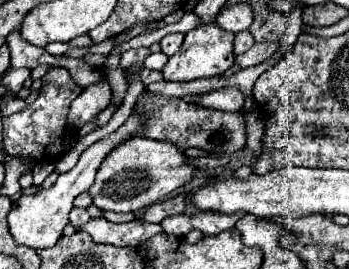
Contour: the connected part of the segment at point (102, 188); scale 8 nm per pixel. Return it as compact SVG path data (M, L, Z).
M131 138L111 150L97 170L95 182L89 190L93 204L101 210L113 212L137 212L163 200L175 188L187 184L195 174L195 166L185 162L185 152L173 142L161 142L151 138Z

